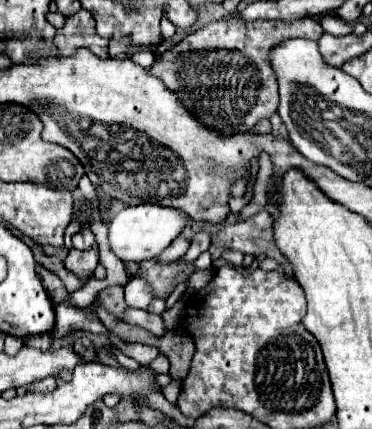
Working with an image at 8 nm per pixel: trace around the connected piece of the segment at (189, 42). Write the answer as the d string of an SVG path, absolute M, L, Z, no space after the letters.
M312 17L296 19L292 23L216 21L190 33L172 49L156 57L148 71L176 93L180 103L198 119L198 123L230 137L252 131L260 119L270 119L276 113L278 83L268 63L270 47L290 37L320 39L320 35L320 21Z

